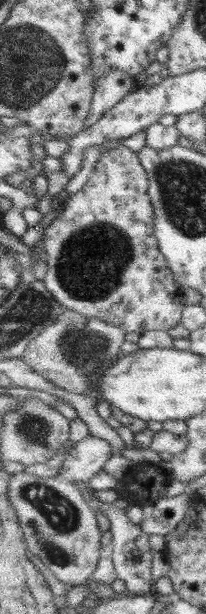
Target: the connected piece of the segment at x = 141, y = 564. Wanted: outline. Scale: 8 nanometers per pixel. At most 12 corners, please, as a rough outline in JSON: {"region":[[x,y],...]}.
{"region":[[90,484],[84,499],[111,521],[108,553],[129,594],[155,593],[150,534],[126,509],[102,501]]}

